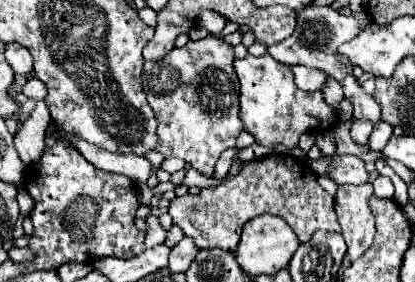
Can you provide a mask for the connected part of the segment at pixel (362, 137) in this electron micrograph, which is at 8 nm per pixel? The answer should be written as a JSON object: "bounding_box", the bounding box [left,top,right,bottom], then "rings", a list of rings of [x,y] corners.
{"bounding_box":[351,119,373,145],"rings":[[[353,119],[353,125],[351,125],[351,137],[359,143],[359,145],[367,145],[367,139],[373,131],[373,121],[367,121],[367,119]]]}

